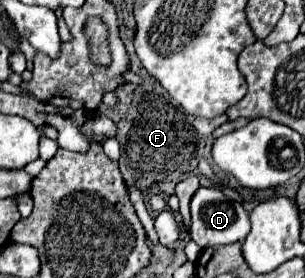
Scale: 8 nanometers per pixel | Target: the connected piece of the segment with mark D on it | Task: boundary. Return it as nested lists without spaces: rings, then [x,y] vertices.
[[[201,186],[195,196],[191,198],[191,238],[201,246],[217,246],[217,244],[231,244],[239,242],[249,234],[249,216],[237,200],[227,198],[221,190]]]

